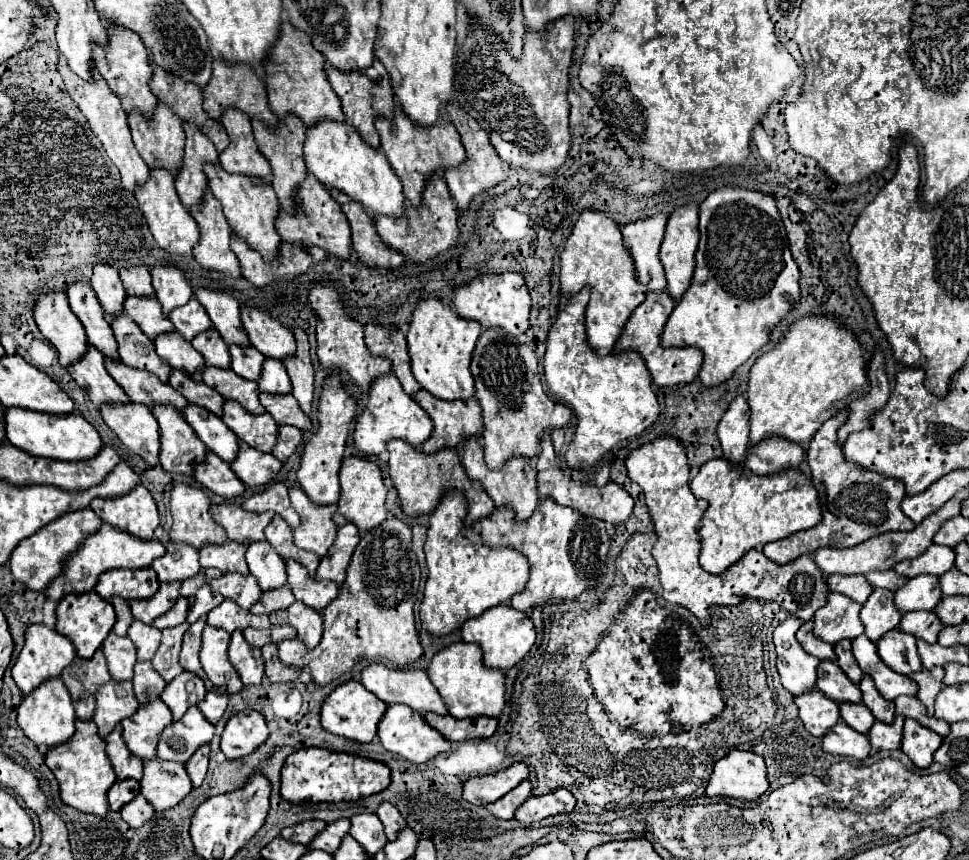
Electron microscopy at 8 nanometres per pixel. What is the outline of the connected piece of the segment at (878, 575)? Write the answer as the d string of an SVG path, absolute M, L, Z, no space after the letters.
M893 568L881 570L881 572L869 572L867 574L867 580L869 580L869 584L873 588L887 588L891 592L899 590L907 582L907 578L901 578Z

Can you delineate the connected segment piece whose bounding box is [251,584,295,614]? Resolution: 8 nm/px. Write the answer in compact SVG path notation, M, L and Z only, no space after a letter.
M285 584L279 590L267 590L267 592L263 592L261 598L259 598L259 602L251 606L251 612L253 614L271 614L273 610L287 608L293 602L295 602L293 592L289 590L289 584Z

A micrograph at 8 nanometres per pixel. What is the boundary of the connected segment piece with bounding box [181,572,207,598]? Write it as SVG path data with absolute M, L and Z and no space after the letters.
M203 572L195 574L193 578L189 578L189 580L185 580L185 582L181 584L181 596L185 596L185 598L195 596L195 592L197 592L205 582L207 582L207 578L205 578Z

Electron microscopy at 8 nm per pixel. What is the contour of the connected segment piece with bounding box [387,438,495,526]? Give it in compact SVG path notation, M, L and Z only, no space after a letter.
M393 438L387 442L387 450L389 450L389 474L399 492L401 508L407 516L431 514L439 504L443 492L451 492L451 490L463 492L465 498L469 500L469 514L465 520L469 526L475 524L475 520L481 520L483 516L489 516L493 512L495 504L489 498L489 494L485 494L483 486L467 478L457 448L443 448L437 454L421 454L421 450L417 450L415 446L409 446L403 440Z

